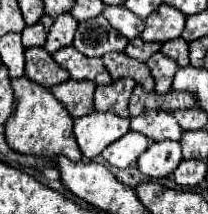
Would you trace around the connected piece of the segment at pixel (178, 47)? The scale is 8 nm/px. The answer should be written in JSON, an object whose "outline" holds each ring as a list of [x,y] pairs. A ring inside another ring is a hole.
{"outline":[[[182,37],[164,43],[162,49],[160,49],[160,53],[164,53],[170,59],[174,59],[180,67],[188,67],[188,63],[190,63],[188,61],[188,43]]]}

